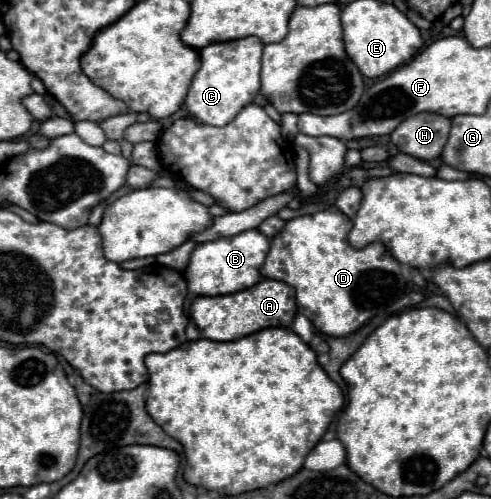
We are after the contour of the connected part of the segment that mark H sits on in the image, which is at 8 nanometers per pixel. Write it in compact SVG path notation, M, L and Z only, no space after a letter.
M417 113L405 119L393 133L391 141L401 153L431 161L441 155L451 129L451 119L437 113Z

